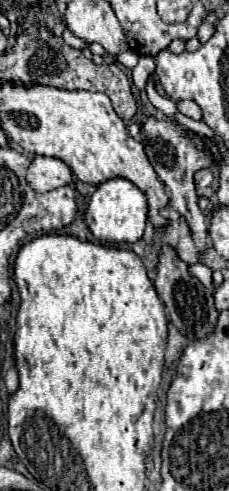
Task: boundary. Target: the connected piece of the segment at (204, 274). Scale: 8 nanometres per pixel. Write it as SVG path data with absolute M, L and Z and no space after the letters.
M196 262L196 264L190 264L188 268L190 268L190 272L192 272L206 288L212 288L212 270L210 270L206 264Z

